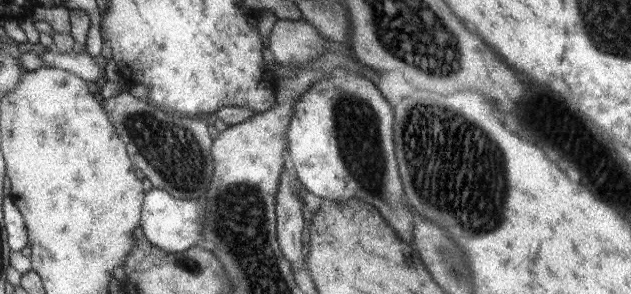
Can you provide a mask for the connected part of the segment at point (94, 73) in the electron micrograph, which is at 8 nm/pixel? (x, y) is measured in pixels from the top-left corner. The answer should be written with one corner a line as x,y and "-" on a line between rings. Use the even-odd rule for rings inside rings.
46,50
39,55
44,67
52,67
58,70
64,70
72,75
78,76
84,82
94,83
104,75
103,68
100,68
94,57
87,52
62,54
53,53

